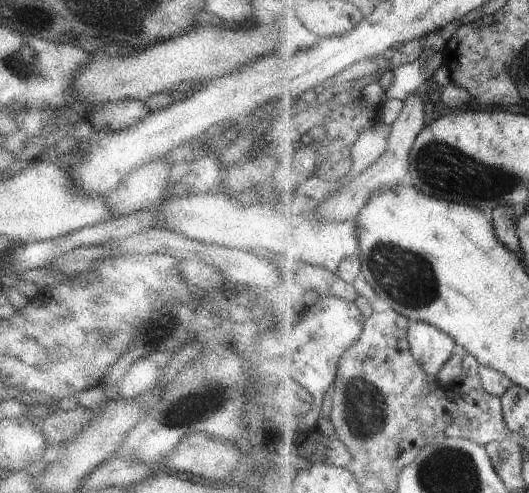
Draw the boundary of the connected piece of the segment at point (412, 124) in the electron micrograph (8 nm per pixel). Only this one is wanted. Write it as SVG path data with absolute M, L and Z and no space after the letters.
M422 91L411 93L408 99L404 101L403 109L399 113L399 117L391 124L392 133L388 136L388 150L384 152L380 161L370 166L360 177L352 180L345 185L338 194L334 194L330 200L322 202L316 210L316 214L320 214L324 220L336 220L336 222L344 222L350 218L358 218L360 212L370 198L374 198L374 194L378 194L382 188L396 188L403 182L408 182L410 173L410 150L418 138L418 134L425 128L424 125L424 100L422 100Z

